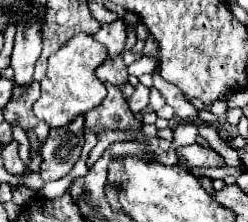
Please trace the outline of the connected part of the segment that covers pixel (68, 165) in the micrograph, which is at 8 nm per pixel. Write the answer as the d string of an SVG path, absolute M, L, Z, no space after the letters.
M76 117L62 129L50 129L42 145L42 167L40 177L44 181L56 181L70 173L74 163L80 159L84 145L84 117Z

